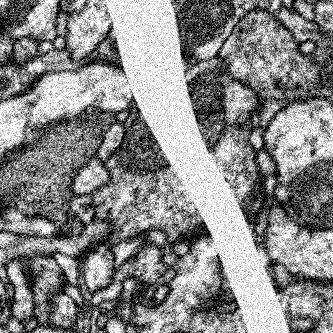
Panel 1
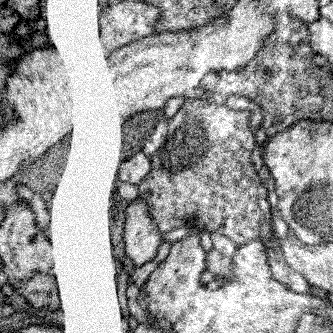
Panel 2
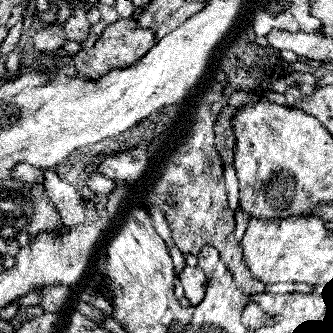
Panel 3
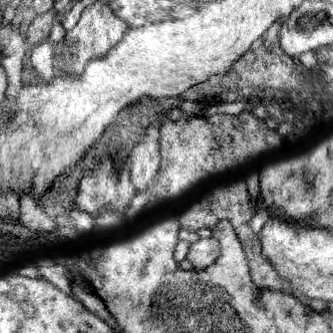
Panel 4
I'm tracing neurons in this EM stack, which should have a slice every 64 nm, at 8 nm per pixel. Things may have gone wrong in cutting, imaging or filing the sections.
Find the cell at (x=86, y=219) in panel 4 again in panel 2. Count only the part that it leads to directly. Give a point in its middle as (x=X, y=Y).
(x=129, y=193)

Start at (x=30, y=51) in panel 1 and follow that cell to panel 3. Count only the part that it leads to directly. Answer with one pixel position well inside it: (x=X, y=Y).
(x=50, y=39)

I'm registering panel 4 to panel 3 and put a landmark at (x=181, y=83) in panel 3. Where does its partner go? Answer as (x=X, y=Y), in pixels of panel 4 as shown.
(x=155, y=84)

